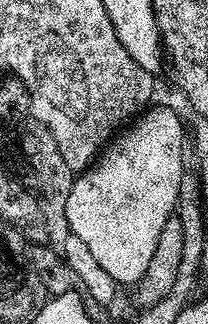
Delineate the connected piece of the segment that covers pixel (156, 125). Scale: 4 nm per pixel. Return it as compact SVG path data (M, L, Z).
M147 107L129 127L111 139L101 155L75 179L72 194L68 194L68 226L72 235L92 250L96 262L120 286L137 285L144 270L148 270L148 262L156 254L160 230L175 215L178 191L182 188L182 147L186 144L182 120L170 108L154 107Z

